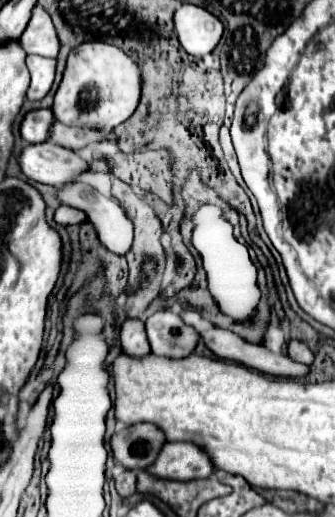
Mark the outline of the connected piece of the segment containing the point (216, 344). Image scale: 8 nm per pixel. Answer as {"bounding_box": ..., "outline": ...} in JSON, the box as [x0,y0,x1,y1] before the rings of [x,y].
{"bounding_box":[201,327,309,377],"outline":[[[215,327],[211,331],[201,333],[201,339],[217,357],[237,361],[261,373],[269,373],[277,377],[303,377],[309,373],[307,365],[295,363],[287,355],[277,355],[263,345],[247,343],[245,339],[241,339],[239,335],[227,329]]]}

